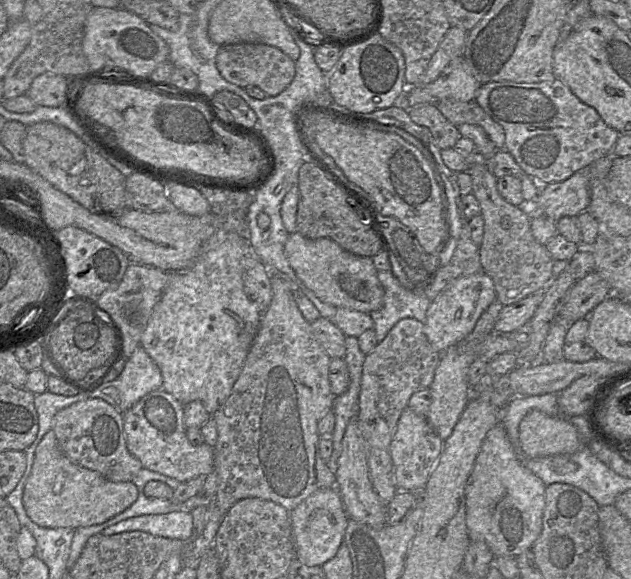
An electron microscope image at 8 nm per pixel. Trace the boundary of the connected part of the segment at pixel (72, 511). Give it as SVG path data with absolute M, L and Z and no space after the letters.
M51 429L36 448L23 492L23 505L29 518L41 527L74 529L104 523L127 509L137 497L138 489L132 482L112 482L94 470L71 462L59 448Z

